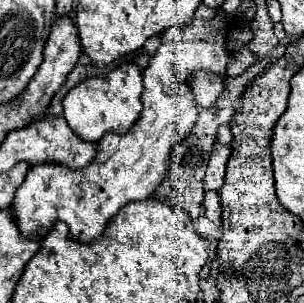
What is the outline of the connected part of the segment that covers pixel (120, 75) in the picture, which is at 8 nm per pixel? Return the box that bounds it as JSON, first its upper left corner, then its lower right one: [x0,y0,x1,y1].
[63,64,143,142]

